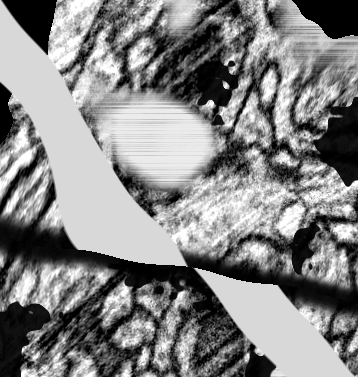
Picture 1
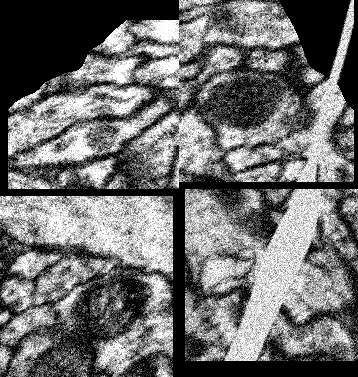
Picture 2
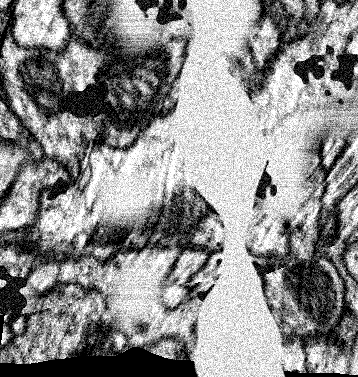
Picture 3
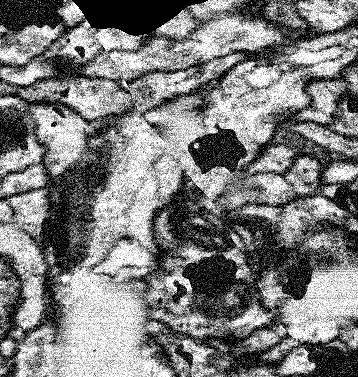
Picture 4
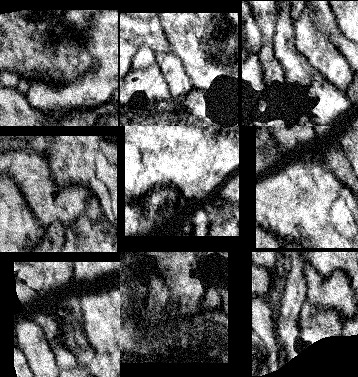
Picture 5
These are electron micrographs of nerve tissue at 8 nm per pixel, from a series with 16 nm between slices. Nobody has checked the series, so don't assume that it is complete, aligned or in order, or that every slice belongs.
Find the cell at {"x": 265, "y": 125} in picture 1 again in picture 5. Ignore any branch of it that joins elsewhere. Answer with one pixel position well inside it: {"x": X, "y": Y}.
{"x": 144, "y": 85}

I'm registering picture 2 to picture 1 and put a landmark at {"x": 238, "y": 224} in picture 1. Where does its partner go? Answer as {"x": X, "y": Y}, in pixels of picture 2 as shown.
{"x": 167, "y": 257}

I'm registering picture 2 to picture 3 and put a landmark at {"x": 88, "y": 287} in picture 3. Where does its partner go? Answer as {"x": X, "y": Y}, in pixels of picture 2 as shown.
{"x": 345, "y": 220}

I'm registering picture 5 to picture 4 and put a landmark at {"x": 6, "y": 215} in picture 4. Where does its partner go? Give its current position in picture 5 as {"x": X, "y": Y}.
{"x": 140, "y": 65}

